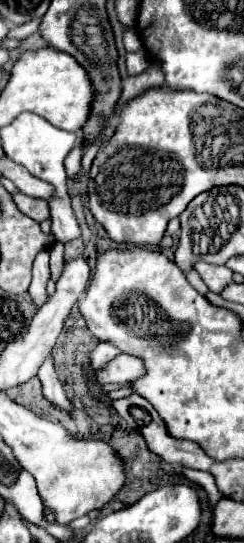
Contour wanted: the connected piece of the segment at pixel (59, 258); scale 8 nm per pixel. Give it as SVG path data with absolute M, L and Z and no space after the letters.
M53 243L51 249L51 279L53 281L59 281L59 275L61 275L61 267L65 265L65 249L63 249L63 243Z

